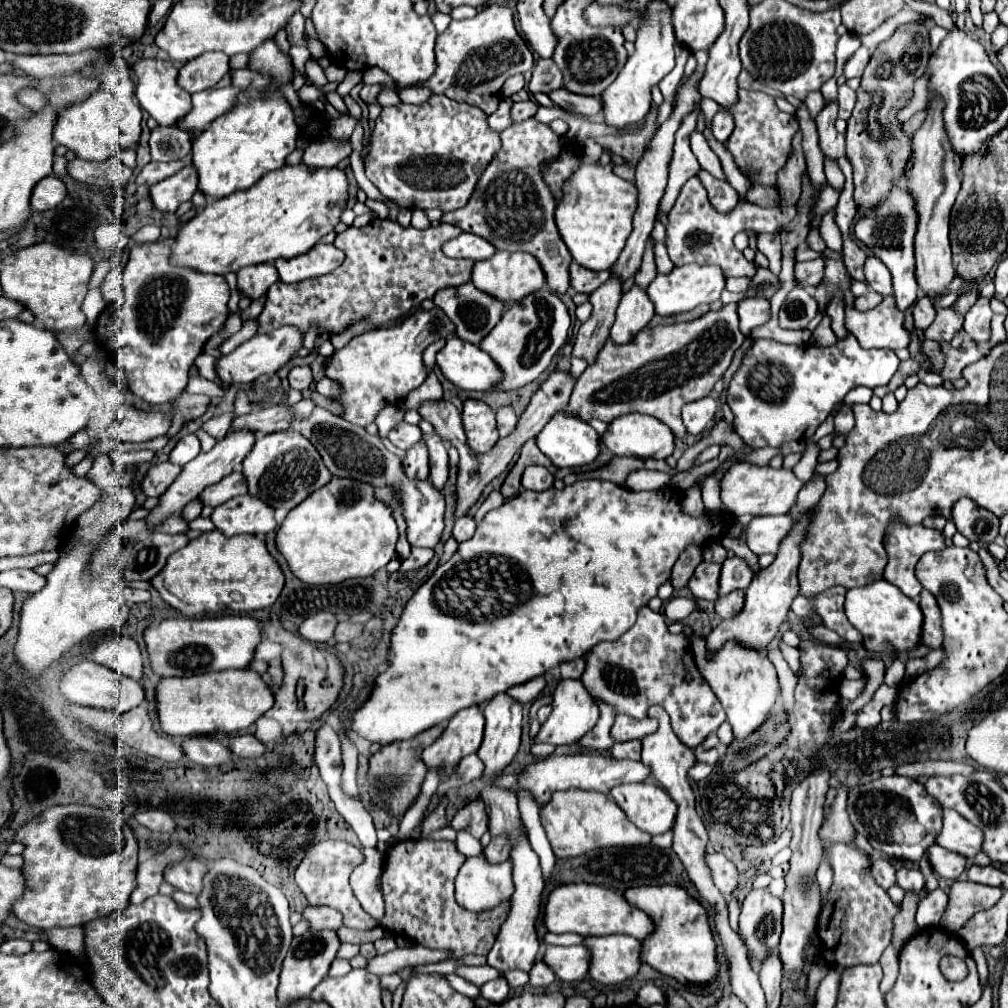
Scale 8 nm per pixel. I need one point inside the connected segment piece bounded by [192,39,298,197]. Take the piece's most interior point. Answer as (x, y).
(255, 137)

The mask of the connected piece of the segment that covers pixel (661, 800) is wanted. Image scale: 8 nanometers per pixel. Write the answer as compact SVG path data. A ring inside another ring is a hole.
M626 783L614 787L610 791L610 797L616 799L620 809L628 815L628 819L646 833L660 835L668 831L674 823L676 803L658 785Z

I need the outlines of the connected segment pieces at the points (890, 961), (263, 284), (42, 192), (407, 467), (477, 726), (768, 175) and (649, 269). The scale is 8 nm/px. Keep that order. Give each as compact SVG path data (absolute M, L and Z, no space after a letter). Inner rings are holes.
M892 945L882 953L880 965L882 965L882 969L884 969L882 993L886 995L886 993L892 989L892 985L896 983L896 979L898 979L898 955L896 955L896 951L892 949Z
M272 263L248 265L236 271L236 277L238 277L238 289L242 289L250 299L262 297L268 291L268 287L278 281L278 273Z
M48 175L34 187L32 207L36 211L46 211L56 207L64 197L66 197L66 185L56 175Z
M424 441L406 451L406 455L402 457L402 469L408 479L412 477L418 481L428 481L428 451Z
M464 709L464 713L456 713L442 737L424 749L422 759L428 769L434 769L442 779L450 779L458 771L458 763L462 757L476 753L482 743L484 717L482 709Z
M740 89L740 101L730 109L736 129L732 137L726 141L726 147L734 155L734 161L742 173L756 171L756 183L776 185L776 173L784 167L790 151L790 143L794 133L798 131L798 121L794 115L780 111L774 105L774 99L766 93Z
M646 249L646 253L644 253L644 261L642 261L642 267L638 269L638 273L636 273L636 277L634 277L634 285L640 287L640 289L646 289L646 285L648 285L654 277L656 277L654 255L648 253L648 249Z

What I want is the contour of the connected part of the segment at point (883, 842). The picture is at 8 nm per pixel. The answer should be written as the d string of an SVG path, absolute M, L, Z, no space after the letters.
M902 775L880 777L852 787L848 791L846 811L854 829L864 835L876 851L896 859L918 861L928 851L928 845L936 841L936 833L940 833L940 803L920 781Z

